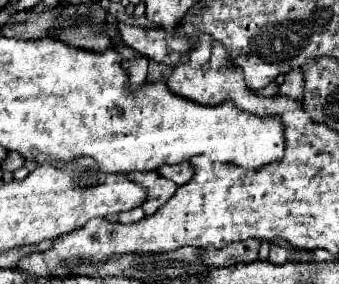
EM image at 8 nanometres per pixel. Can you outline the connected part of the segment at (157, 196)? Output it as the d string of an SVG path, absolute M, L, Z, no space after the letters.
M129 172L127 176L129 180L147 188L147 200L141 204L147 216L153 214L159 206L163 206L175 194L175 188L177 188L175 182L161 178L157 172Z

